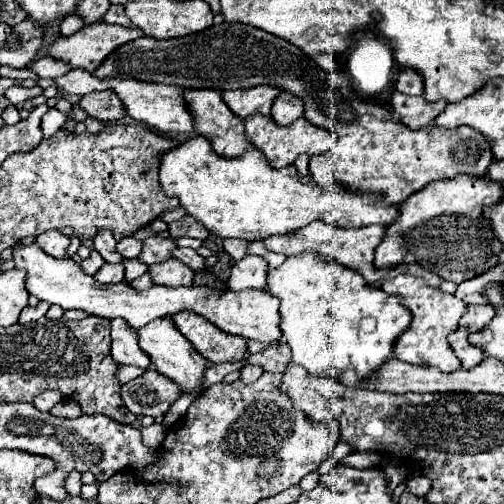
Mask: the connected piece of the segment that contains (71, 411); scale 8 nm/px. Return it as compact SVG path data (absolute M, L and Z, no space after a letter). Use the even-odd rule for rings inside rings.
M61 401L61 403L57 403L53 409L51 409L51 413L55 415L55 417L79 417L81 415L81 409L79 409L79 405L75 405L73 401Z

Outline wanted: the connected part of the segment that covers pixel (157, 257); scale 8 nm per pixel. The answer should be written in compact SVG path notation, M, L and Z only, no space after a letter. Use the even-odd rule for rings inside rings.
M147 237L143 255L139 255L139 259L147 265L161 263L161 261L167 261L173 257L175 247L177 247L177 243L171 237Z

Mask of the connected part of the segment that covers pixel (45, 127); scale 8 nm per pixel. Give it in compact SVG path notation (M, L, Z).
M49 108L47 113L41 119L41 128L43 132L43 138L49 139L53 136L72 115L64 114L58 111L56 108Z

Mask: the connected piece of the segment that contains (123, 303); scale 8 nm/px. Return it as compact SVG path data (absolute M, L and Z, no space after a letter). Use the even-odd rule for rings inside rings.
M37 245L17 247L13 253L13 261L17 269L27 271L27 291L41 301L51 305L59 305L63 309L81 309L87 315L99 315L105 319L121 317L133 329L141 329L143 325L171 317L179 311L195 311L197 315L209 319L219 329L241 335L245 339L257 341L277 341L281 337L281 315L279 315L279 299L271 297L263 289L217 289L209 285L191 285L191 287L167 287L167 285L153 285L147 291L137 291L129 283L121 281L115 285L99 285L91 275L83 273L83 269L73 259L57 259L43 253Z

